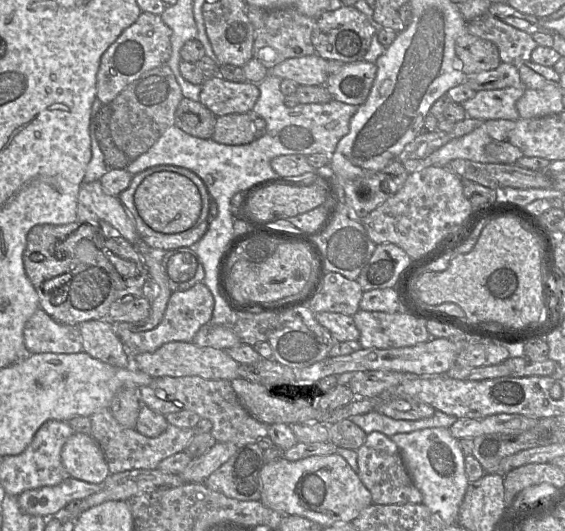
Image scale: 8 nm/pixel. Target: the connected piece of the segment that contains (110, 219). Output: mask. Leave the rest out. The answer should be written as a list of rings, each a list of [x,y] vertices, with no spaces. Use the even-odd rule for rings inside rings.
[[[100,181],[82,183],[77,198],[77,221],[107,223],[131,244],[140,238],[133,217],[118,197],[108,194]]]

